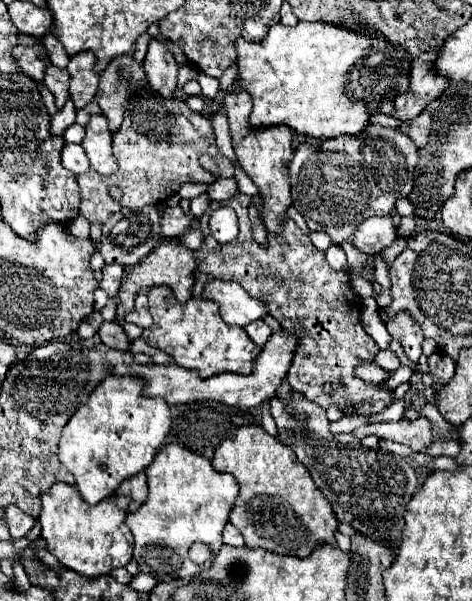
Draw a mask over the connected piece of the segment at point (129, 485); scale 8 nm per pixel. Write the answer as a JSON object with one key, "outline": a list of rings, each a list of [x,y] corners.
{"outline":[[[139,472],[135,478],[125,480],[115,494],[129,496],[129,498],[133,500],[133,502],[129,504],[129,512],[137,510],[137,508],[145,502],[145,498],[147,498],[147,476],[145,476],[145,472]]]}

